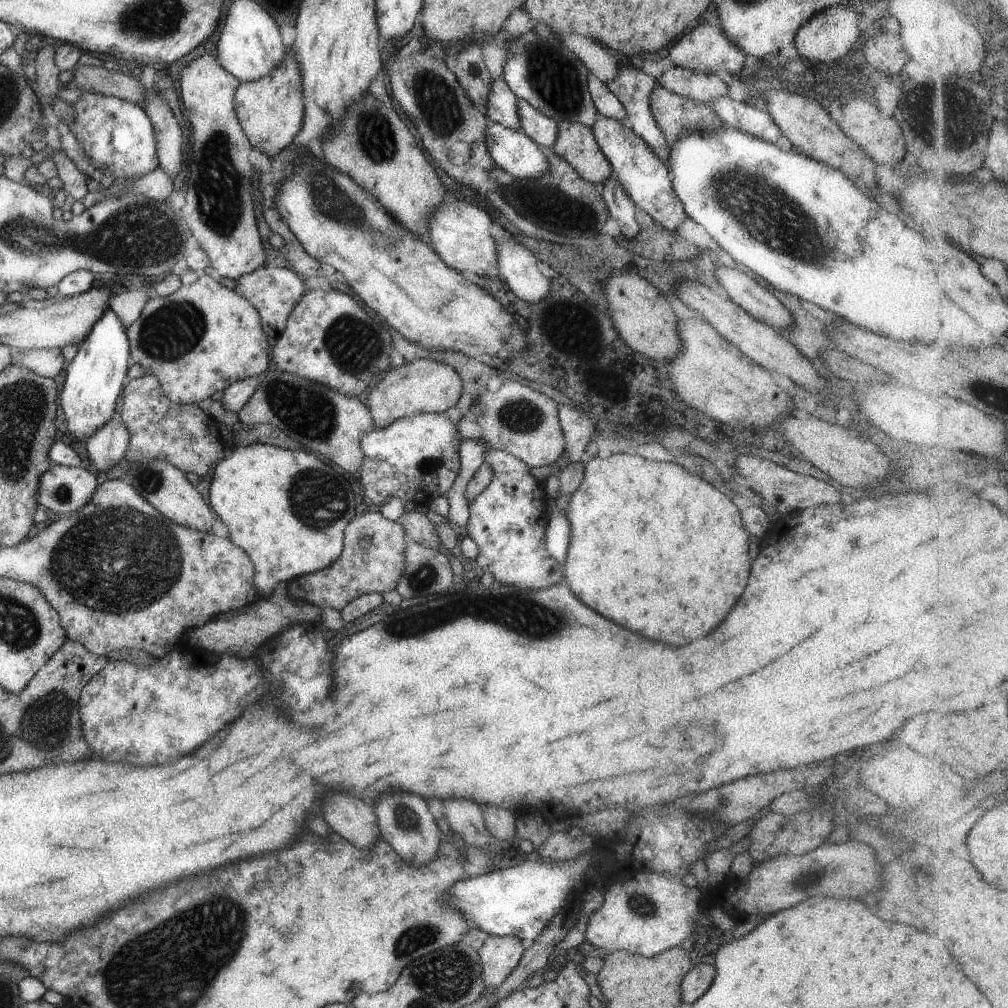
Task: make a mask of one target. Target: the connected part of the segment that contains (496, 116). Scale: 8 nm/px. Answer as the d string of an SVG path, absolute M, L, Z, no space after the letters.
M494 78L489 84L487 94L487 121L501 124L511 130L520 130L519 118L517 116L517 98L509 90L509 86L503 78Z

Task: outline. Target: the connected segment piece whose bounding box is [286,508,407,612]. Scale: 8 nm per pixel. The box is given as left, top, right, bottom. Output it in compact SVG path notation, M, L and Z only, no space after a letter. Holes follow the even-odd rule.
M381 509L357 514L343 530L343 552L327 568L286 581L287 596L313 604L319 610L340 610L351 600L366 593L395 590L403 570L403 552L407 548L403 527L398 521L385 519ZM345 582L345 588L343 588Z

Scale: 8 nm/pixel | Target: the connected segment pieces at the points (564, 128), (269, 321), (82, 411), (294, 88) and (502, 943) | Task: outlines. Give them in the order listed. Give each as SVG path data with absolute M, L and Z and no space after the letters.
M569 120L558 122L557 140L550 151L561 156L589 184L601 187L611 176L609 161L601 152L591 128L584 124Z
M261 265L247 274L243 274L241 278L235 280L233 292L236 292L241 298L246 298L249 304L259 313L259 322L266 337L277 338L277 336L285 329L286 320L299 296L307 291L307 286L303 282L303 278L297 277L290 269L285 267L269 268L269 266Z
M107 308L103 316L93 324L91 332L87 338L77 344L77 352L73 360L65 368L65 380L63 380L62 393L58 395L59 404L66 416L66 429L68 433L75 437L75 440L84 441L95 432L99 426L103 426L109 418L116 412L116 402L119 392L124 388L123 380L128 369L127 359L129 356L129 340L127 340L126 330L121 326L119 318L115 313Z
M287 41L283 60L267 76L261 76L251 82L240 81L234 92L234 108L252 148L273 156L293 141L302 124L303 99L299 64L295 60L295 54L289 50Z
M491 936L478 949L481 980L488 992L499 986L517 966L522 952L521 940L515 936Z

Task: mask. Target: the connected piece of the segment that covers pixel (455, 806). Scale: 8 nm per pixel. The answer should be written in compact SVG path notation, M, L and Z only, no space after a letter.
M465 798L443 800L443 816L451 831L461 836L461 840L471 847L486 847L493 836L485 828L483 816L475 802Z

